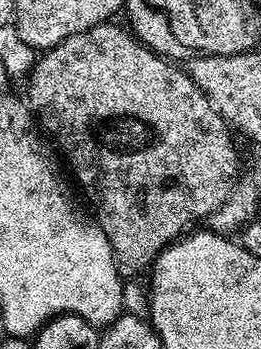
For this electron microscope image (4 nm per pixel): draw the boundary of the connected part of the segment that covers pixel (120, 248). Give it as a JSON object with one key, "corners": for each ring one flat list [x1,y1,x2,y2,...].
{"corners":[[113,21,101,22,99,26,88,28,84,32,76,32,76,36,68,36,51,50,45,51,35,61,34,69,28,75,30,87,27,88,25,97,28,105,36,115,36,121,43,131,50,133,50,138,62,149,70,170,74,173,73,181,82,185,88,201,94,205,93,217,99,228,108,236,108,244,112,244,112,256,116,260,116,268,123,279,130,280,133,274,149,271,154,265,155,258,160,251,166,249,171,242,183,237,195,224,201,220,209,219,216,208,220,208,228,200,234,190,235,182,239,181,238,154,234,151,234,142,230,139,231,127,212,108,212,104,204,96,204,92,190,79,185,69,177,70,173,61,167,60,154,51,143,46,129,29,114,26]]}

